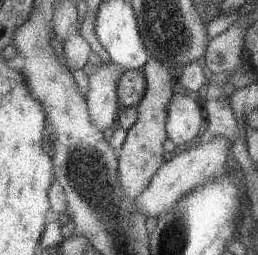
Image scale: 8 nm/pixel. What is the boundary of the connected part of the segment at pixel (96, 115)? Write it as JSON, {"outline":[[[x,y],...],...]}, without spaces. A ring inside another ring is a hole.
{"outline":[[[102,58],[102,62],[87,76],[88,90],[85,94],[91,125],[101,131],[117,118],[120,106],[117,103],[116,87],[119,76],[124,71],[121,66],[108,61],[109,63]]]}

